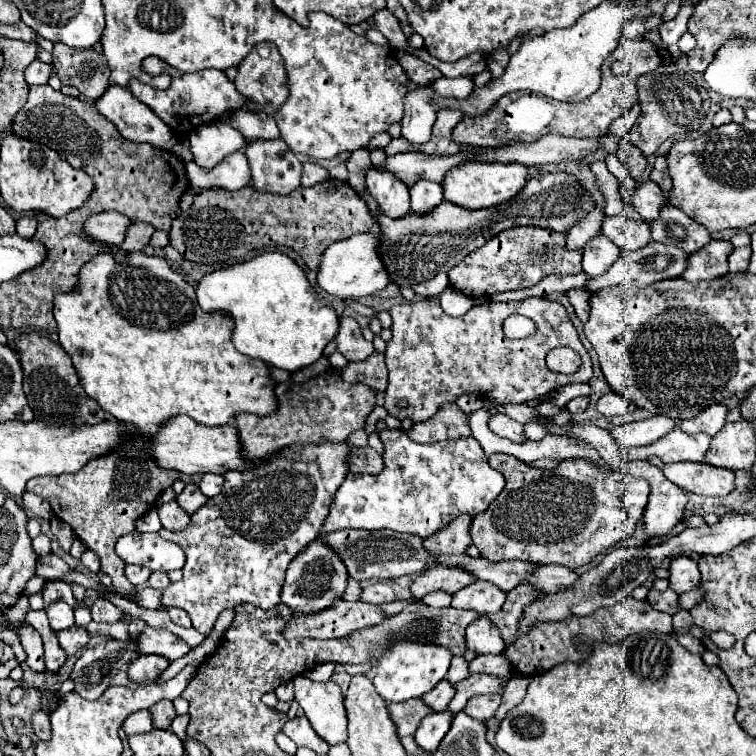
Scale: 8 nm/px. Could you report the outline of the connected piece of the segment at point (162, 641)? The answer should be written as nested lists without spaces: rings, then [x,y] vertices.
[[[147,627],[141,633],[141,637],[137,639],[137,647],[139,647],[141,655],[153,653],[153,655],[161,655],[161,657],[165,657],[169,661],[185,657],[193,649],[183,639],[173,635],[171,631],[167,631],[167,629],[151,629],[151,627]]]

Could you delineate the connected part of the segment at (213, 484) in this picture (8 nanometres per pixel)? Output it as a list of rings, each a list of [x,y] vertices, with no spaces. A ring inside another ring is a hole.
[[[205,473],[201,477],[201,483],[199,483],[199,489],[205,497],[215,497],[221,493],[221,487],[223,487],[223,475],[215,475],[215,473]]]

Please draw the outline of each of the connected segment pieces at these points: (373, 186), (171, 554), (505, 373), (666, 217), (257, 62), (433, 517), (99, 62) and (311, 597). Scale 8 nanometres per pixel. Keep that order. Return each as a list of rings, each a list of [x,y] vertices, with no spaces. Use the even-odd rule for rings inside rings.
[[[369,169],[365,173],[365,185],[367,185],[367,191],[371,193],[371,197],[379,203],[381,211],[385,211],[385,215],[397,219],[397,217],[409,213],[411,207],[409,207],[407,185],[401,183],[389,171]]]
[[[129,533],[117,539],[115,553],[127,565],[149,567],[151,571],[173,571],[185,565],[185,553],[177,543],[165,541],[159,533]]]
[[[531,297],[525,301],[509,301],[509,303],[485,303],[485,305],[475,305],[471,307],[465,315],[461,317],[449,317],[441,305],[439,299],[421,299],[421,301],[413,301],[413,303],[401,303],[391,307],[391,317],[393,317],[393,337],[387,343],[385,349],[385,363],[389,369],[389,387],[385,391],[385,409],[389,415],[397,417],[397,419],[411,419],[413,423],[421,423],[431,419],[437,409],[445,403],[453,403],[457,401],[457,397],[461,395],[469,395],[469,393],[477,393],[483,399],[489,399],[497,405],[509,405],[509,403],[527,403],[531,399],[537,399],[545,393],[549,393],[551,389],[559,387],[559,385],[567,385],[567,383],[587,383],[593,377],[591,371],[591,357],[585,351],[583,343],[579,341],[579,335],[565,307],[557,301],[551,299],[543,299],[543,297]],[[509,315],[525,315],[529,317],[537,331],[531,337],[525,339],[517,339],[511,341],[505,337],[503,333],[503,321]],[[555,347],[571,347],[577,351],[583,359],[581,367],[577,369],[577,373],[573,375],[559,375],[559,373],[551,373],[545,367],[545,355],[555,349]],[[397,401],[409,401],[407,409],[397,409]]]
[[[673,205],[661,207],[661,213],[655,221],[649,221],[651,239],[663,245],[675,245],[689,253],[699,251],[711,241],[709,231],[703,225],[697,225],[689,215]]]
[[[259,43],[253,47],[253,51],[247,55],[245,61],[237,67],[237,77],[235,77],[235,89],[247,99],[245,107],[247,111],[261,111],[267,115],[273,115],[277,107],[287,99],[287,75],[285,75],[285,65],[279,55],[279,51],[273,47],[273,43]]]
[[[383,429],[379,433],[381,439],[385,439],[387,447],[387,461],[379,475],[345,475],[345,481],[335,493],[335,503],[331,505],[331,513],[323,523],[325,531],[337,531],[337,529],[391,529],[401,533],[419,535],[421,539],[433,535],[435,531],[447,527],[455,517],[461,513],[467,513],[469,517],[475,517],[483,511],[487,511],[489,503],[503,491],[505,479],[499,471],[493,471],[485,459],[485,453],[481,451],[481,445],[473,437],[465,439],[449,439],[449,441],[437,441],[437,443],[415,443],[405,435],[401,429]]]
[[[55,43],[51,55],[53,55],[53,63],[51,63],[53,73],[61,79],[63,85],[77,87],[79,93],[87,97],[87,101],[95,103],[107,91],[109,87],[109,71],[105,71],[107,61],[95,49],[71,49],[71,47],[65,47],[63,43]]]
[[[319,537],[309,547],[305,547],[305,551],[301,551],[301,555],[297,555],[297,559],[293,559],[293,563],[289,565],[287,577],[281,589],[281,601],[291,611],[297,611],[297,613],[305,613],[305,615],[319,613],[323,609],[329,609],[333,601],[345,593],[347,577],[349,575],[341,559],[337,559],[337,555],[333,555],[333,551],[329,551]]]

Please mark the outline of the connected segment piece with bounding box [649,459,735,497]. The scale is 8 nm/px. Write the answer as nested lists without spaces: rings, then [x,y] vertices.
[[[649,459],[649,463],[659,465],[665,477],[687,493],[725,497],[735,489],[735,473],[729,469],[719,469],[707,463],[673,463],[673,467],[665,467],[663,463],[657,463],[657,459]]]

